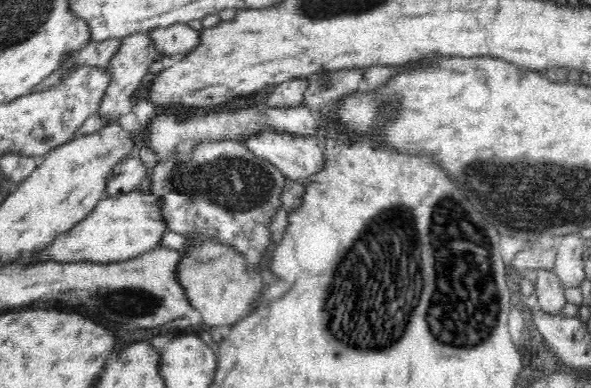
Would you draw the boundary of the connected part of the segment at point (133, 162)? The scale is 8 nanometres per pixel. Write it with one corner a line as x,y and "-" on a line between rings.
136,154
121,159
117,166
113,166
111,176
107,178
107,184
105,184
107,196
117,197
129,194
143,182
145,174
147,174
147,163

